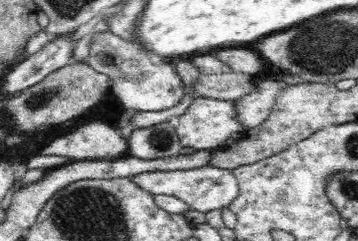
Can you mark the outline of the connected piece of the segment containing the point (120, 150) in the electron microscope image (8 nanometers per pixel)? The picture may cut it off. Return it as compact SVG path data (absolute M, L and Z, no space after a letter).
M92 122L80 126L72 134L56 138L42 150L42 155L63 156L74 161L84 158L110 159L126 156L128 148L126 138L109 122Z

